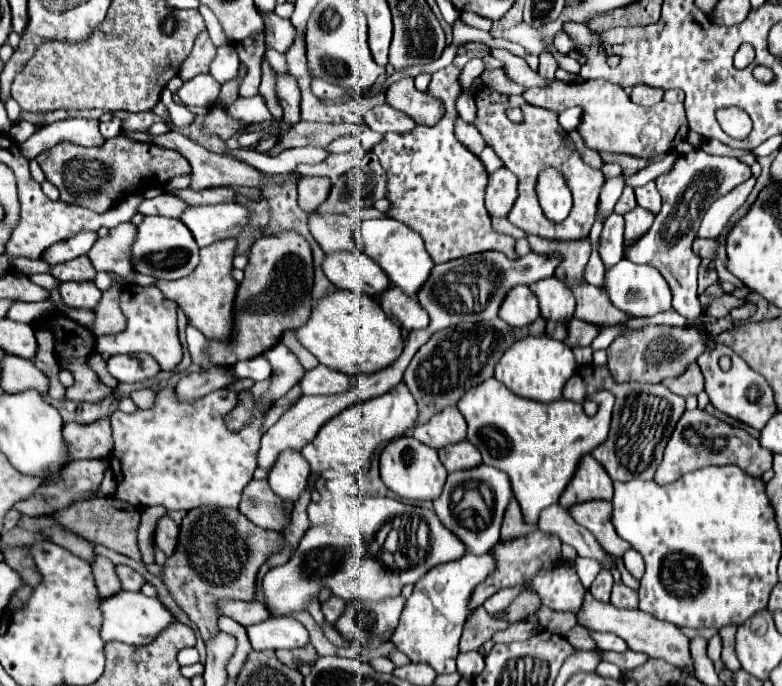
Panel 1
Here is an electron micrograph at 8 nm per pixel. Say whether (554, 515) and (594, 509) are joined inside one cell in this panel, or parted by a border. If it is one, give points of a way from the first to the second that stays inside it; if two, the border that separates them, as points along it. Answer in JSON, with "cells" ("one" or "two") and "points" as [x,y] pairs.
{"cells":"two","points":[[569,511],[569,514],[571,514],[577,524],[584,526],[595,536],[603,550],[616,557]]}

